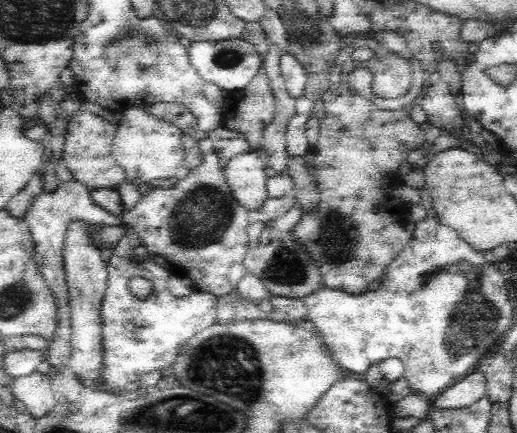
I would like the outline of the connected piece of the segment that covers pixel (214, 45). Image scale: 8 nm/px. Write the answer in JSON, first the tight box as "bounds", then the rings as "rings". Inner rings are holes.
{"bounds":[188,38,263,92],"rings":[[[242,38],[192,42],[188,47],[188,56],[192,66],[202,79],[210,81],[222,88],[222,90],[229,92],[239,90],[239,88],[246,88],[258,74],[263,64],[260,51],[256,49],[255,44],[249,43]]]}

